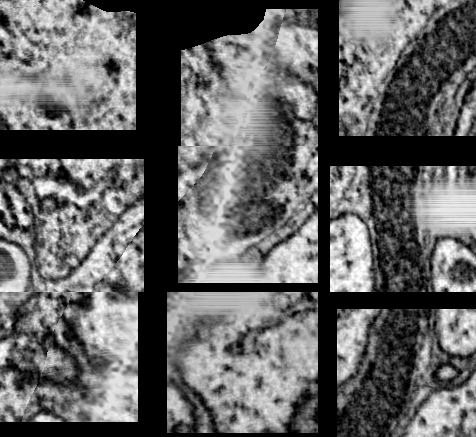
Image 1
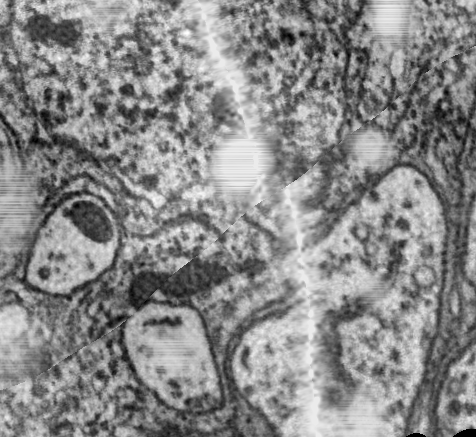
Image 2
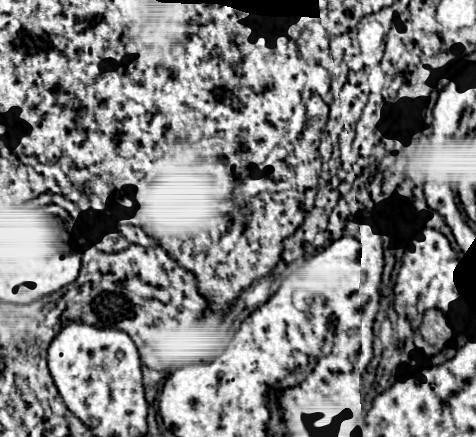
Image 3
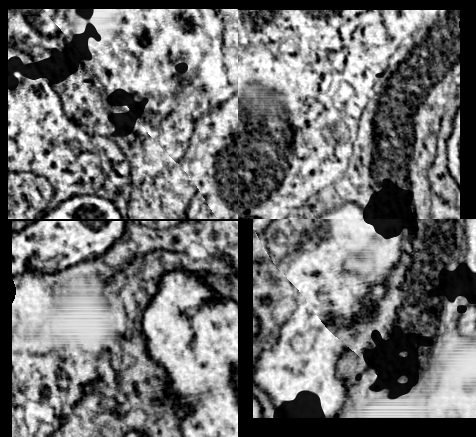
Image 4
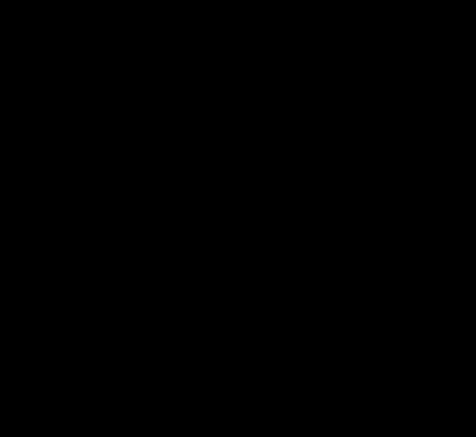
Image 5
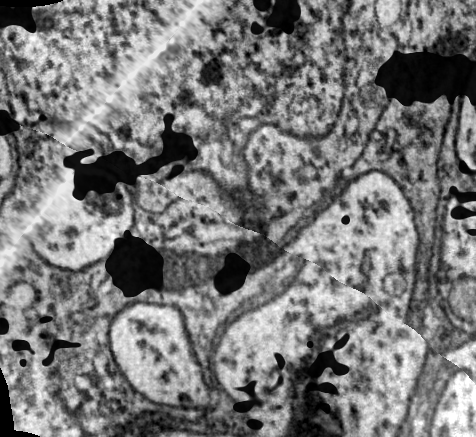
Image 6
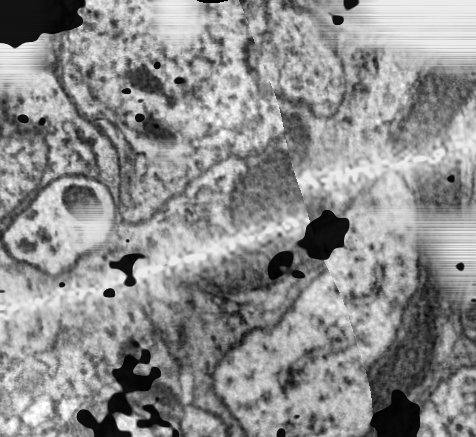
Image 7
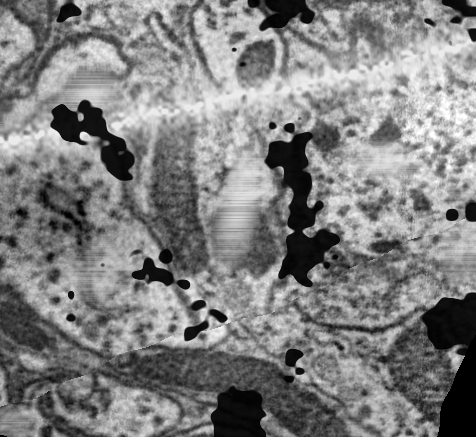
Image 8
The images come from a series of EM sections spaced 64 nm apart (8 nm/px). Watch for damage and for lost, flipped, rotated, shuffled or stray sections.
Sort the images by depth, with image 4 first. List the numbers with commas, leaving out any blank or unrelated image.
4, 1, 7, 8, 6, 2, 3

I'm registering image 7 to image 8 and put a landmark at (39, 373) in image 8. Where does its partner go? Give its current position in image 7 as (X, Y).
(453, 333)

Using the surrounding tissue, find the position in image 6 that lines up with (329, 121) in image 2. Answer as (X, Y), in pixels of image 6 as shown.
(327, 110)

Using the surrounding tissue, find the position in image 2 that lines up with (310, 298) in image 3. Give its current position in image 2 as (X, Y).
(370, 229)

